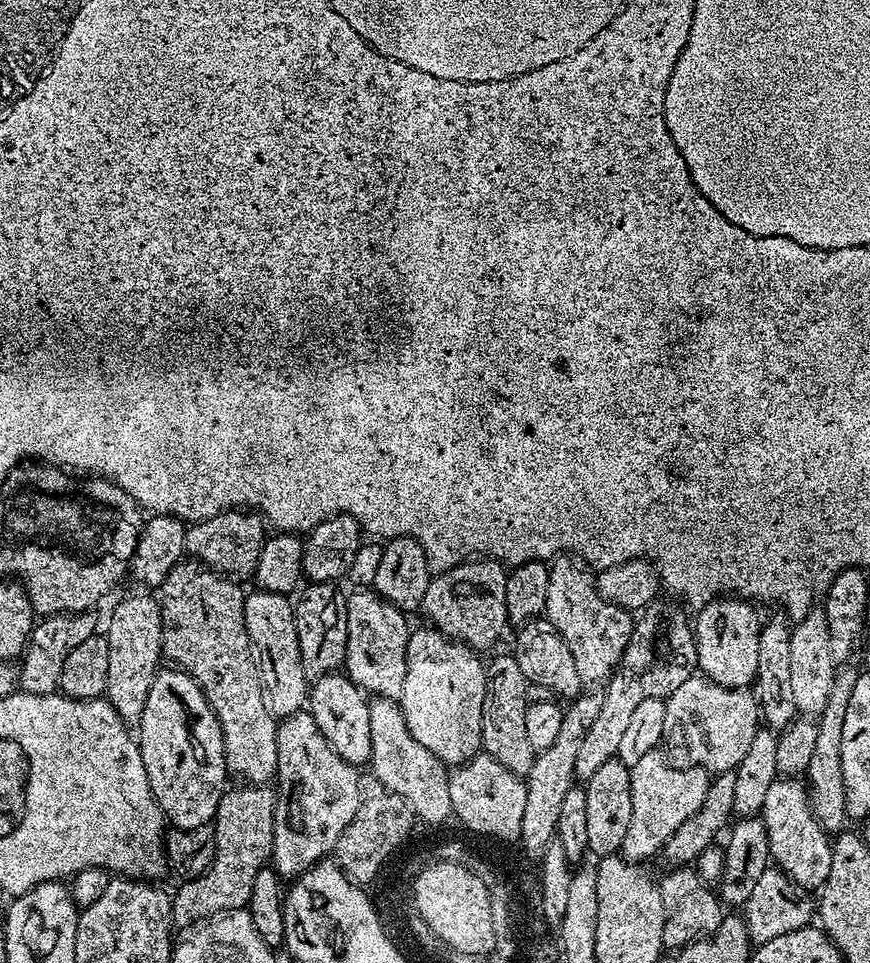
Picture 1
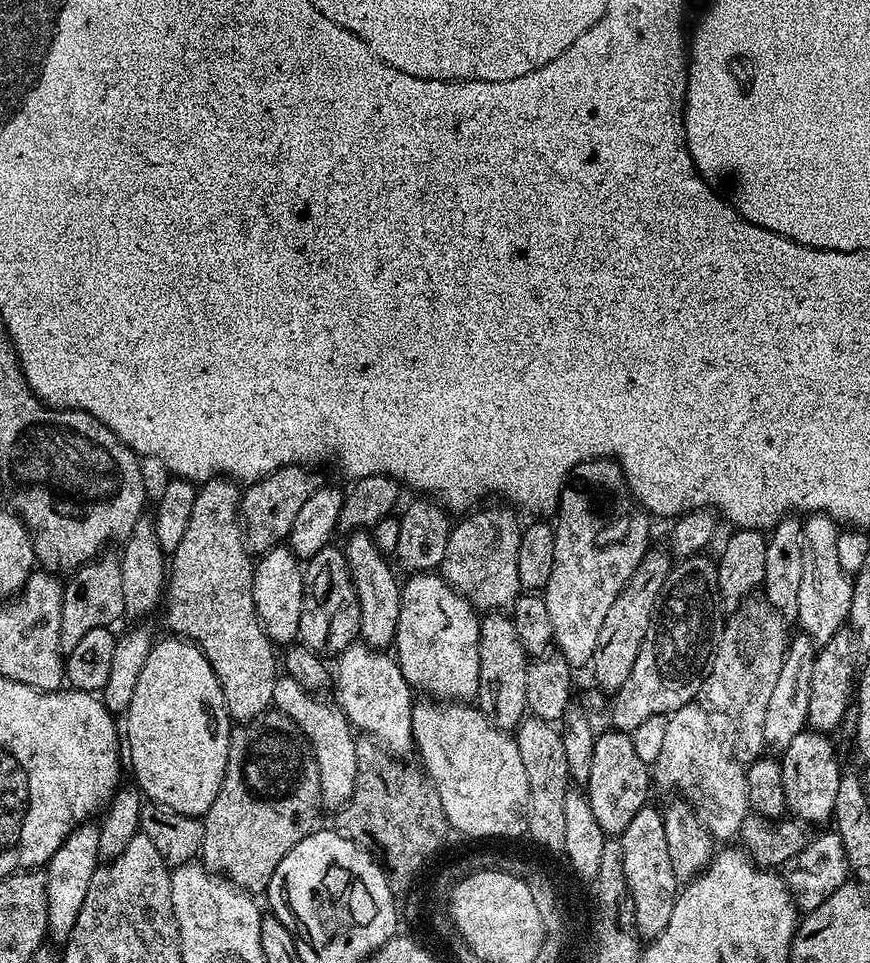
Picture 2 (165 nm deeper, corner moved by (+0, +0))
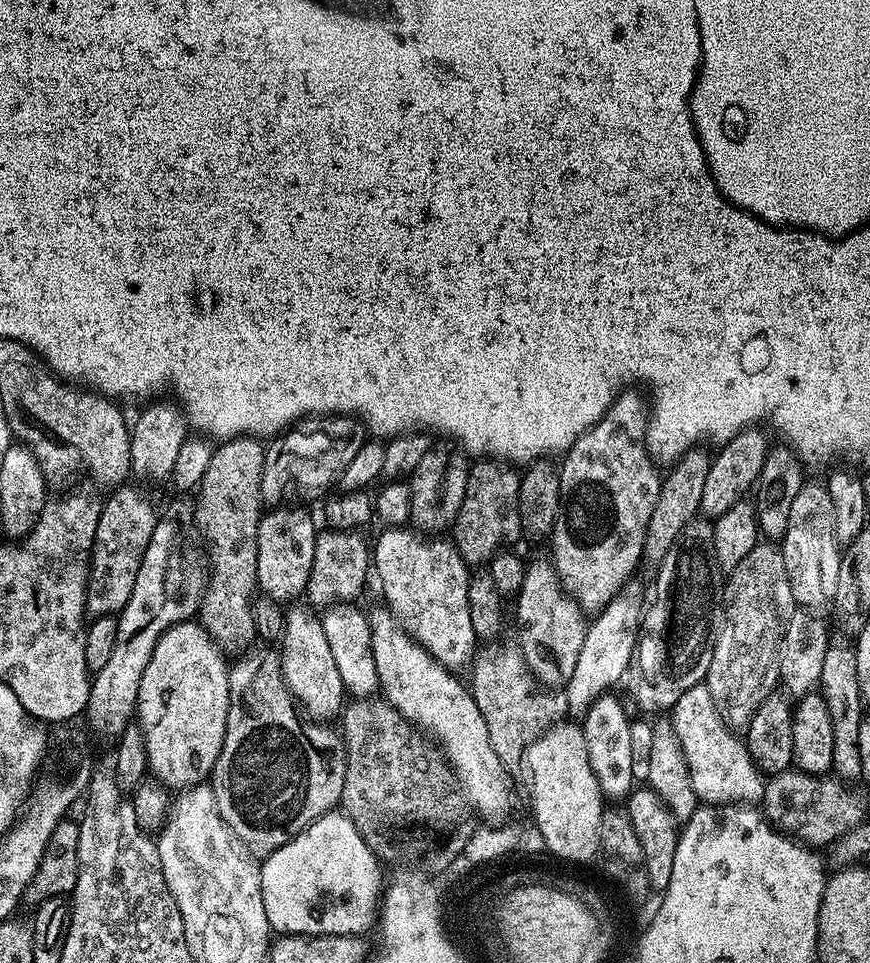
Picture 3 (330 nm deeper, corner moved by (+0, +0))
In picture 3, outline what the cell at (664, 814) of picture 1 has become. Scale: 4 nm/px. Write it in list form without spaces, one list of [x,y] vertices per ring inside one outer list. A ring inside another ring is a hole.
[[[699,684],[682,698],[678,698],[676,707],[671,709],[670,719],[682,742],[686,760],[690,766],[691,782],[697,801],[704,804],[746,804],[760,802],[764,794],[765,773],[757,768],[752,755],[748,753],[747,743],[740,740],[735,731],[725,724],[710,690]]]

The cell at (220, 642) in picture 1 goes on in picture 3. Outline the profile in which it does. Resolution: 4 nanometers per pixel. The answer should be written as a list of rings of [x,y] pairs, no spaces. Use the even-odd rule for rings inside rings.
[[[235,436],[233,440],[217,443],[212,450],[210,467],[194,496],[196,530],[200,533],[210,569],[198,622],[216,645],[228,654],[243,652],[257,639],[252,601],[258,586],[258,526],[262,515],[260,487],[266,459],[266,448],[260,444],[263,443],[255,436]]]

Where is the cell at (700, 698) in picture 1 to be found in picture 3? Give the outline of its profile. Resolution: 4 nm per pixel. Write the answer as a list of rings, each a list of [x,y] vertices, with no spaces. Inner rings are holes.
[[[757,542],[754,550],[731,569],[726,592],[726,622],[710,662],[706,687],[725,724],[733,730],[744,730],[762,702],[777,691],[782,638],[798,605],[786,572],[786,562],[779,547],[772,542]]]

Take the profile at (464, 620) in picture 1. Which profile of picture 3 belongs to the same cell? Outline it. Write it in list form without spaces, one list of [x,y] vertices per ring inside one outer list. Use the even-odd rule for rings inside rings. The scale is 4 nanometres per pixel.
[[[484,458],[469,467],[466,498],[462,498],[462,506],[450,529],[451,543],[456,545],[465,564],[487,565],[488,561],[507,545],[504,544],[507,540],[514,539],[518,534],[521,535],[518,514],[519,485],[517,469],[507,463]]]

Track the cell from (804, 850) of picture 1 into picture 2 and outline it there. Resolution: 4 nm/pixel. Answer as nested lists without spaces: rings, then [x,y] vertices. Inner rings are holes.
[[[805,730],[786,746],[779,757],[782,766],[782,786],[785,790],[787,811],[805,825],[827,825],[834,810],[834,794],[838,794],[838,782],[842,775],[836,748],[823,732]]]

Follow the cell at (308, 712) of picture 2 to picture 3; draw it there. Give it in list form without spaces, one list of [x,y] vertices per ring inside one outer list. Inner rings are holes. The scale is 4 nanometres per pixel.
[[[304,602],[293,603],[289,608],[292,609],[284,612],[284,635],[278,641],[282,678],[292,691],[297,705],[311,719],[317,722],[332,722],[335,716],[337,719],[341,715],[346,703],[342,674],[338,674],[334,654],[330,654],[320,616]]]

